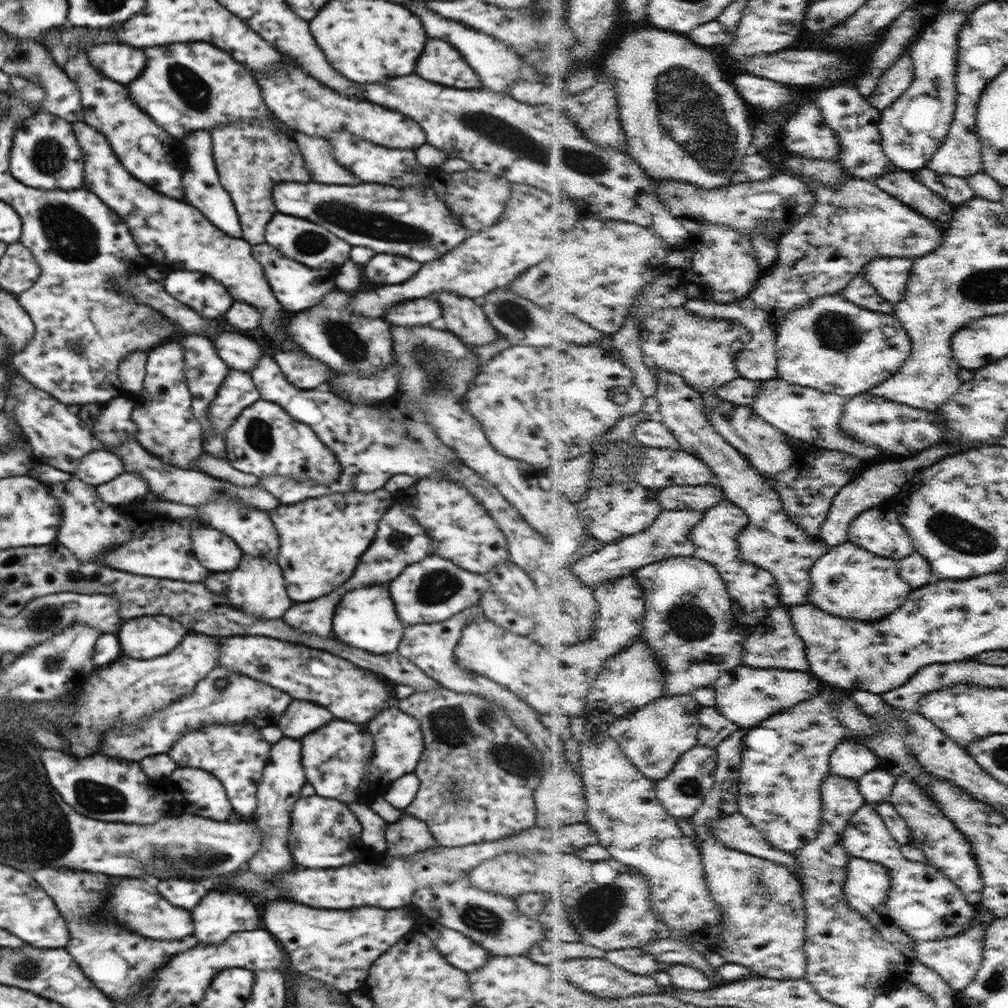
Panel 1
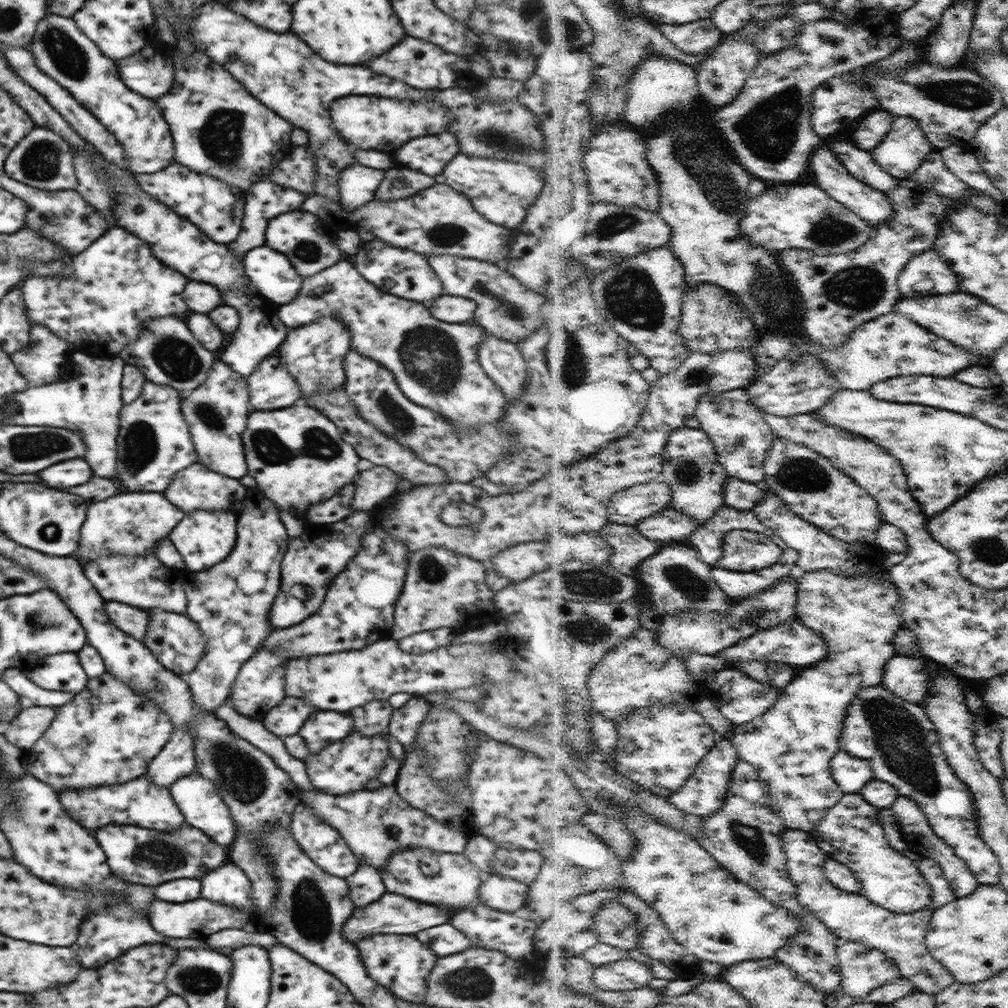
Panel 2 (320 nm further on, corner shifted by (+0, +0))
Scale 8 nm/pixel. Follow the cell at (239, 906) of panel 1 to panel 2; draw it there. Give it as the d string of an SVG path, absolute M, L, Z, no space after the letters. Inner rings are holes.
M226 862L201 878L201 897L218 904L232 905L252 917L251 880L232 862Z

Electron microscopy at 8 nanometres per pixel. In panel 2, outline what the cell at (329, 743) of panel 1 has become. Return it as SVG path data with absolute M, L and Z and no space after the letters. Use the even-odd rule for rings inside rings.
M314 712L304 726L300 728L299 734L310 748L310 754L326 748L332 742L341 741L346 738L353 730L351 716L346 713L338 712Z

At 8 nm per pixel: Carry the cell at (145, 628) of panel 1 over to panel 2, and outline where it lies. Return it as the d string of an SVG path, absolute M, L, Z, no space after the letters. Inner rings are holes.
M105 601L104 608L110 620L120 631L146 644L146 632L150 622L146 610L118 601Z

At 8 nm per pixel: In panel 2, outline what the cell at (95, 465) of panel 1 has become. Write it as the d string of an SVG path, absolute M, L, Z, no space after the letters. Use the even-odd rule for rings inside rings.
M72 458L68 462L58 462L42 472L37 472L36 476L40 476L40 484L44 482L56 489L80 486L80 484L88 482L94 474L85 459Z

